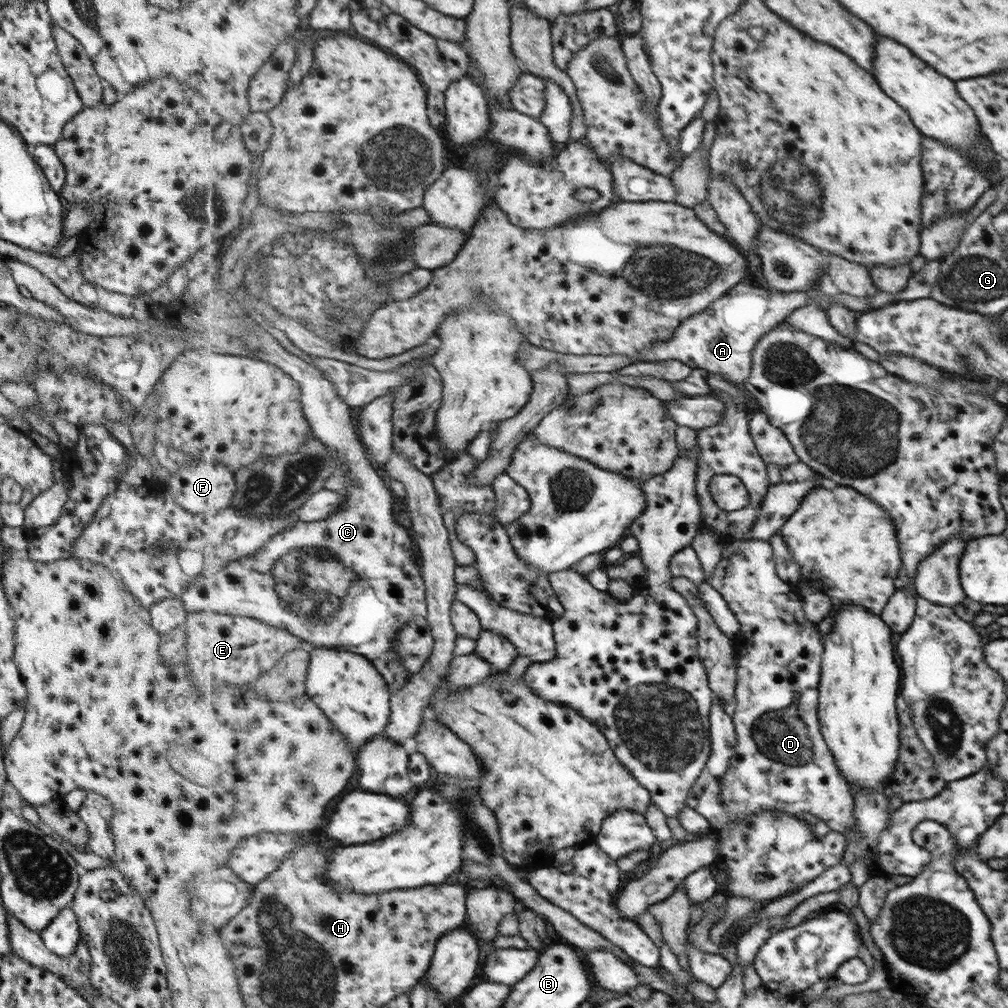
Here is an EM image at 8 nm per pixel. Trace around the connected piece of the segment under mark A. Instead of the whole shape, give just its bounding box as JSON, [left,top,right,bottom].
[642,283,809,384]

